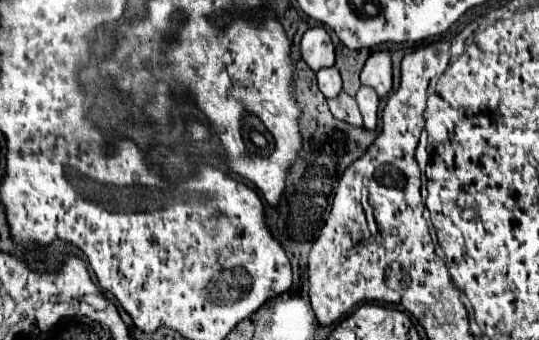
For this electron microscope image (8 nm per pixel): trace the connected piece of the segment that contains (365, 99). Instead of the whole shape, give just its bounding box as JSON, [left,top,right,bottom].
[355,86,379,130]

